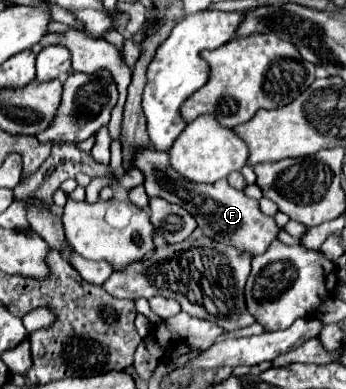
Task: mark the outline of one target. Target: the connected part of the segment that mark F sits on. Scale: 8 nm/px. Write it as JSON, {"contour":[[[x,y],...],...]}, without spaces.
{"contour":[[[154,148],[142,150],[134,158],[134,166],[140,168],[146,176],[144,186],[148,196],[158,196],[172,204],[182,206],[194,216],[194,220],[210,240],[222,242],[226,246],[234,246],[240,254],[250,254],[250,256],[262,254],[270,246],[270,242],[278,238],[282,230],[272,216],[260,212],[256,200],[248,198],[242,190],[232,188],[226,178],[214,184],[196,184],[176,174],[176,170],[172,170],[168,162],[168,152],[156,152]]]}

